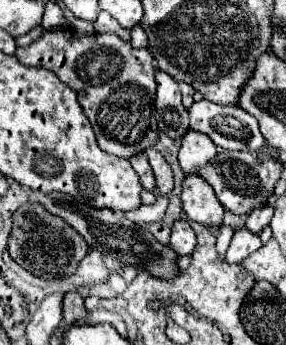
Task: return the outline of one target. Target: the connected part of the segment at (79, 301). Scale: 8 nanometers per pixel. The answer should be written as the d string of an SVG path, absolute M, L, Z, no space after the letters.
M69 291L63 295L63 323L73 325L77 321L83 321L87 315L83 307L83 297L77 291Z

